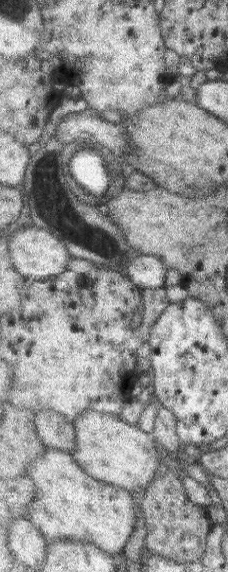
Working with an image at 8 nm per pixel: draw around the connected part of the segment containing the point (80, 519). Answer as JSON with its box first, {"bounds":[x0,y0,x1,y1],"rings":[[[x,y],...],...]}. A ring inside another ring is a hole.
{"bounds":[31,447,139,554],"rings":[[[53,447],[35,462],[31,476],[41,486],[39,500],[31,506],[31,520],[47,534],[49,542],[75,539],[99,544],[111,554],[124,554],[139,522],[137,500],[131,490],[98,479],[72,452]]]}

